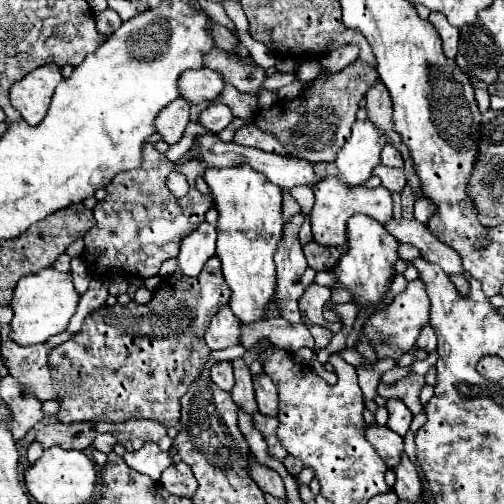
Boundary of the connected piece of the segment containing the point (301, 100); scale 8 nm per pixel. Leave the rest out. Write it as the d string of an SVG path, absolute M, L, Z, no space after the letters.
M349 65L345 71L337 75L323 73L317 77L317 81L309 91L303 91L293 101L279 101L275 107L267 111L259 111L253 123L261 131L273 133L287 149L287 153L293 157L301 157L309 161L333 161L337 151L345 145L345 141L351 135L359 101L365 97L367 89L375 85L375 81L377 81L377 71L369 71L369 67Z

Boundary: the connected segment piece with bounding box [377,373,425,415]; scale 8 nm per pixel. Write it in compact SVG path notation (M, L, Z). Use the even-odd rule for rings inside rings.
M411 373L411 375L403 377L401 381L393 383L393 385L379 383L377 393L379 393L381 397L387 397L387 399L391 399L391 397L401 399L401 401L411 409L411 413L413 413L413 415L419 415L419 413L423 411L423 405L419 403L419 391L421 391L421 387L423 387L423 385L425 385L423 375Z

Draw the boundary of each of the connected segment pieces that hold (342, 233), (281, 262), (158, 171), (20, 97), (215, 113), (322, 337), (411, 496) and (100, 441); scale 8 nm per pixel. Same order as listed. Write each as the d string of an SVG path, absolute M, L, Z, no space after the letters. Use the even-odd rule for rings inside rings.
M325 177L313 185L313 193L315 193L315 205L311 209L311 229L313 229L313 239L317 239L317 243L345 245L347 243L347 219L357 213L369 215L383 225L393 217L393 197L391 197L393 193L383 185L375 189L369 189L369 187L345 189L341 187L341 183L337 183L337 179Z
M303 213L295 215L291 223L285 225L283 243L279 245L277 255L275 255L275 265L277 265L275 303L277 303L279 315L287 319L289 323L301 321L299 297L305 291L305 287L299 283L299 277L307 269L307 261L301 251L301 243L297 239L301 223L303 223Z
M145 143L141 167L119 173L109 183L107 197L93 207L97 223L83 237L83 261L99 273L109 267L121 267L125 273L135 277L139 275L141 279L157 275L161 263L177 255L181 239L193 233L205 221L205 213L209 211L211 201L207 195L197 191L195 179L203 177L207 169L209 165L205 165L201 159L175 165L163 153L159 153L153 143ZM171 171L181 171L189 181L191 189L181 199L167 189L167 175Z
M45 65L31 71L11 87L11 105L29 125L39 125L45 117L55 87L63 81L57 65Z
M211 103L201 115L199 115L199 123L203 123L207 129L211 129L213 133L223 131L235 117L231 115L231 109L223 103Z
M303 314L302 321L305 323L315 340L315 353L329 344L333 337L333 333L331 331L321 325L309 322Z
M407 457L401 461L401 467L395 467L395 473L397 473L397 483L395 483L393 491L397 493L397 497L403 501L409 501L409 503L421 501L423 487L421 487L421 481L417 477L413 463L409 463Z
M97 435L97 439L93 441L93 447L101 453L111 453L113 451L113 445L117 443L117 439L113 435Z

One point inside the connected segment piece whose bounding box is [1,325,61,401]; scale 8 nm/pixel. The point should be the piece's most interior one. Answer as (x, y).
(28, 365)

